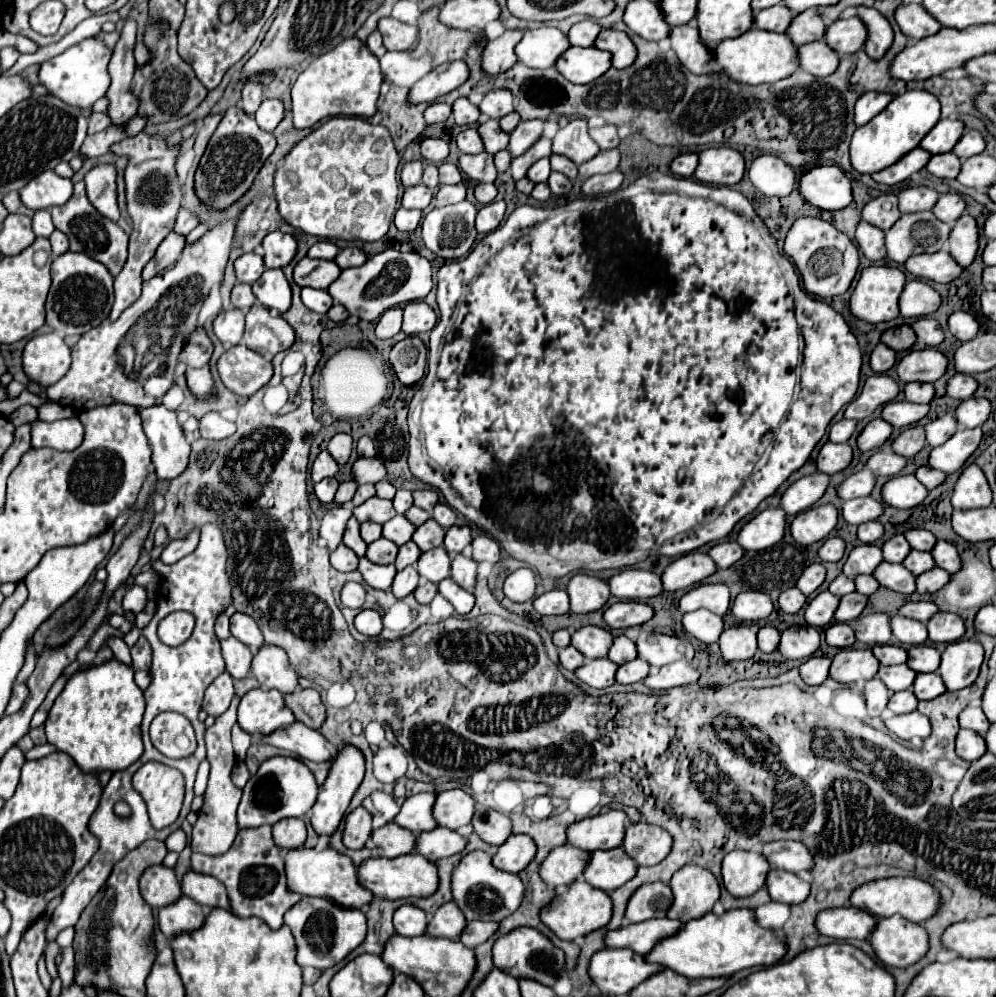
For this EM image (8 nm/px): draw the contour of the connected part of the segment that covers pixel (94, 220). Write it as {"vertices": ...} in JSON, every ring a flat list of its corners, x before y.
{"vertices":[[77,182,75,184,75,192,73,198,51,210,53,214,53,224,57,230,61,230,71,244,73,252,83,252,89,258,101,262,107,266,107,270,111,272,111,276,117,276,127,260,127,234,123,232,123,228,113,222,113,220,105,220,105,216,101,216,101,212,97,212,97,208,93,208,93,204,89,204,89,198,85,196,85,182]]}

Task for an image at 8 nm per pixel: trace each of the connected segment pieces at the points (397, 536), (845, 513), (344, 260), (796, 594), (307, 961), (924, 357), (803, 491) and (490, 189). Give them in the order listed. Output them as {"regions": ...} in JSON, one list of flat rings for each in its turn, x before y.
{"regions":[[[397,514,393,520,383,524,383,536,389,538,391,542,395,542,397,546,409,542,413,532,415,532,415,526,405,516,401,516,401,514]],[[869,496,865,498,853,498,853,500,847,500,843,502,843,508,841,508,841,516,847,524,863,524,863,522,869,522,869,520,875,520,881,512,883,512,883,502,877,502]],[[345,248,345,250,341,250,337,254,335,264,345,270,345,268,359,268,361,264,365,264,365,260,367,260,367,256,363,254,363,250,359,250,359,248]],[[787,588,779,594,779,608,783,612,789,612,789,614,795,614,801,610,801,606,805,604,805,596,797,590,797,588]],[[303,896,287,914,285,924,291,928,297,942,297,964,313,966,319,970,331,968,341,962,351,950,355,950,365,940,367,920,361,910,343,908,333,904,329,898]],[[935,348,911,350,897,364,897,376,901,382,935,382,943,376,947,358]],[[821,472,799,478,783,492,781,510,785,510,787,516,795,516,797,512,807,510,823,496,827,484,829,484,829,476]],[[477,184,475,186,475,198,479,204,491,204,497,196,497,188,493,184]]]}

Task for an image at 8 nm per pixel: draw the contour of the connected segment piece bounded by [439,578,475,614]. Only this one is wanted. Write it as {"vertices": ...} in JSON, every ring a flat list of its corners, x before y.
{"vertices":[[445,578,439,582,439,594,453,604,457,614,467,614,475,604,473,594,469,590,461,588,459,584,455,584,451,578]]}

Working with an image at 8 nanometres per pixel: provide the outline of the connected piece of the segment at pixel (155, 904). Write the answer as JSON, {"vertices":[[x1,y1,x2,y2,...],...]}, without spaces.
{"vertices":[[155,864,149,866,139,880,139,888,141,894,145,898,145,902,151,908,161,908,167,906,171,902,175,902,181,896,181,888,179,888,179,880,173,872,173,868,167,868,163,864]]}

